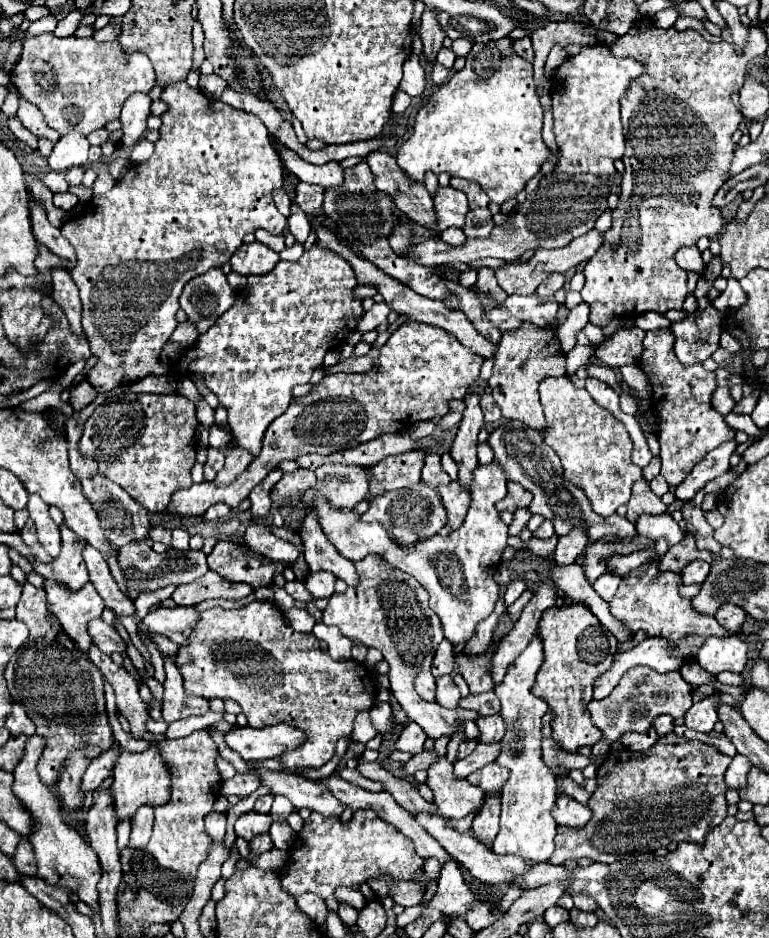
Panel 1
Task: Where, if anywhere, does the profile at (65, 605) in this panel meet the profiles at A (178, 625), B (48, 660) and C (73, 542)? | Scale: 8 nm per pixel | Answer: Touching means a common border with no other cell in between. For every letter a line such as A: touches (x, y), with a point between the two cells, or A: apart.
A: apart
B: touches (73, 641)
C: touches (65, 587)

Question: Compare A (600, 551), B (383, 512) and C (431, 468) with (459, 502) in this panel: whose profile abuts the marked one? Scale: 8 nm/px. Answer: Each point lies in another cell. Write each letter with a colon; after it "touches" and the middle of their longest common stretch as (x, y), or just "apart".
A: apart
B: touches (442, 505)
C: touches (443, 484)

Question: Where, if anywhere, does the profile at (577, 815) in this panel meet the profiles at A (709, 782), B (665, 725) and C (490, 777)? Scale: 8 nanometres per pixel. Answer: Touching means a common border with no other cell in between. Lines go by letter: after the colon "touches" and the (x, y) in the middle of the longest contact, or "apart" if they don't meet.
A: touches (579, 827)
B: apart
C: apart

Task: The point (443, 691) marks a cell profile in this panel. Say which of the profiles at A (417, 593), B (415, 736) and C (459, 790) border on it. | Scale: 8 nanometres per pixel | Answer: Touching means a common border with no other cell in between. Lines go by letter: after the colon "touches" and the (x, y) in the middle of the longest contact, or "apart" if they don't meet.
A: touches (446, 707)
B: apart
C: apart

